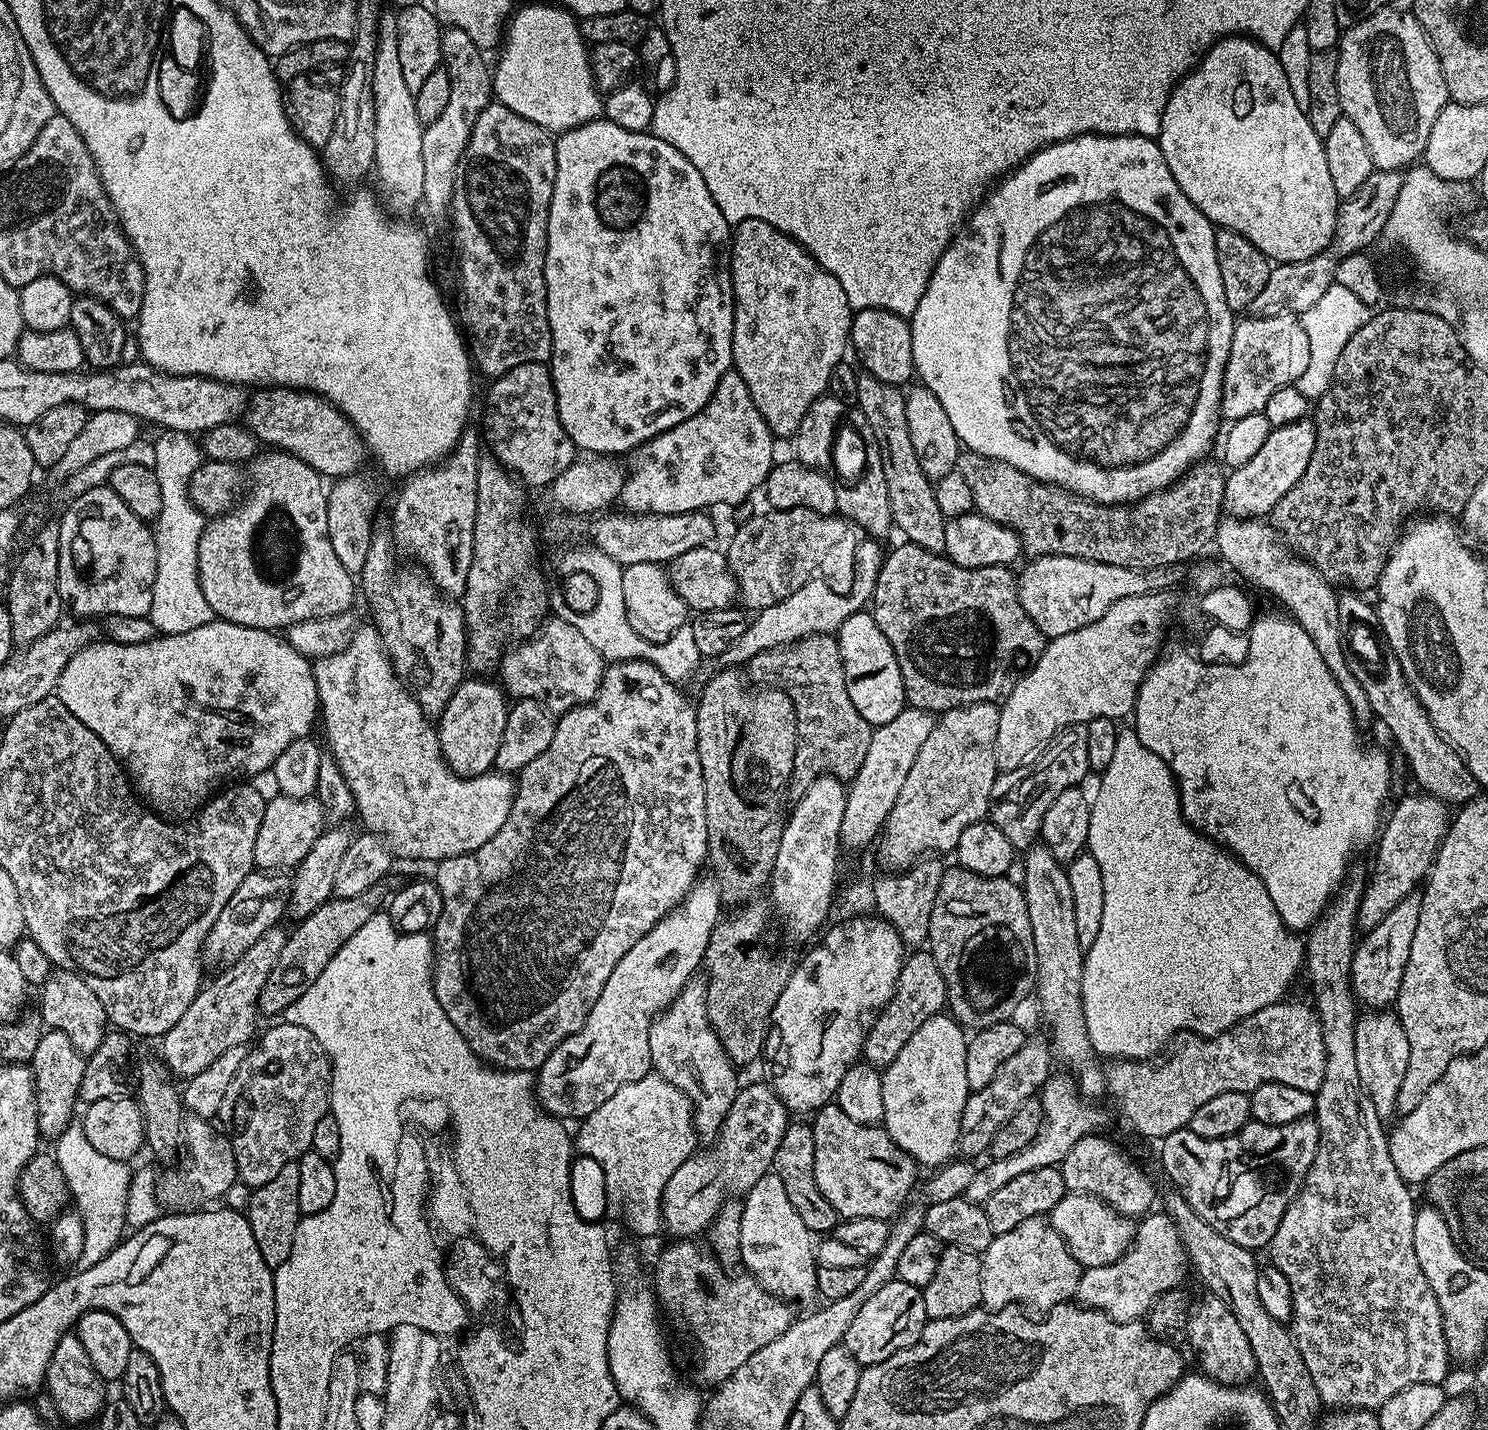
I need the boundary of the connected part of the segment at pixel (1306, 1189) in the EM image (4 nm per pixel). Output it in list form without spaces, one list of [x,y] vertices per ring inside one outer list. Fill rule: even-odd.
[[[1349,871],[1344,883],[1338,889],[1338,894],[1328,901],[1328,907],[1306,932],[1306,972],[1308,968],[1308,980],[1312,983],[1312,996],[1316,999],[1314,1011],[1317,1018],[1320,1019],[1322,1042],[1326,1046],[1326,1070],[1322,1074],[1322,1086],[1314,1094],[1316,1097],[1314,1119],[1320,1131],[1320,1137],[1318,1138],[1318,1150],[1314,1154],[1314,1162],[1306,1174],[1304,1185],[1300,1187],[1300,1193],[1292,1199],[1290,1206],[1282,1214],[1282,1222],[1278,1222],[1278,1230],[1274,1230],[1274,1238],[1268,1243],[1266,1249],[1267,1255],[1272,1255],[1271,1267],[1276,1268],[1284,1275],[1292,1295],[1292,1319],[1290,1321],[1292,1339],[1295,1340],[1298,1350],[1302,1354],[1302,1362],[1306,1362],[1306,1370],[1310,1370],[1310,1378],[1314,1378],[1314,1386],[1318,1386],[1321,1405],[1332,1410],[1354,1408],[1379,1410],[1390,1398],[1394,1398],[1394,1394],[1398,1394],[1398,1390],[1406,1390],[1406,1386],[1415,1384],[1443,1385],[1444,1379],[1448,1376],[1448,1364],[1450,1365],[1446,1334],[1442,1326],[1442,1310],[1438,1306],[1438,1298],[1434,1298],[1434,1290],[1430,1290],[1430,1282],[1426,1282],[1426,1274],[1422,1274],[1422,1266],[1418,1266],[1418,1254],[1414,1254],[1414,1218],[1418,1204],[1417,1201],[1412,1201],[1413,1189],[1404,1183],[1398,1170],[1394,1170],[1394,1162],[1388,1153],[1388,1136],[1386,1132],[1383,1132],[1381,1118],[1377,1115],[1370,1098],[1364,1093],[1364,1088],[1360,1084],[1358,1058],[1354,1058],[1354,1034],[1356,1033],[1358,1011],[1356,1012],[1357,1005],[1352,994],[1353,981],[1348,980],[1348,976],[1350,977],[1352,972],[1352,953],[1358,940],[1356,911],[1360,905],[1360,896],[1364,893],[1365,883],[1365,873]]]

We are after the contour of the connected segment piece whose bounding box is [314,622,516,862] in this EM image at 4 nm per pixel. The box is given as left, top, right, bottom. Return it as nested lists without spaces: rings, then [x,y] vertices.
[[[361,623],[347,646],[315,661],[314,671],[320,699],[319,715],[322,728],[324,724],[328,734],[327,751],[338,762],[342,778],[346,778],[346,786],[350,786],[350,794],[354,794],[358,820],[365,824],[367,831],[383,836],[397,857],[439,862],[486,846],[486,842],[502,830],[502,822],[506,822],[516,796],[513,777],[495,770],[480,776],[460,776],[453,772],[440,749],[439,731],[418,706],[405,681],[396,675],[375,624]]]

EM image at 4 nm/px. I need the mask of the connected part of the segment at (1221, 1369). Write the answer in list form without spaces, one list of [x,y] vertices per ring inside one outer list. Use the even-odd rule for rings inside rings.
[[[1211,1294],[1205,1295],[1205,1300],[1195,1301],[1194,1307],[1188,1313],[1188,1344],[1196,1351],[1196,1360],[1200,1363],[1199,1371],[1211,1380],[1220,1384],[1244,1386],[1248,1379],[1256,1376],[1254,1350],[1250,1350],[1250,1342],[1238,1326],[1238,1318],[1230,1314],[1230,1310],[1219,1298]]]

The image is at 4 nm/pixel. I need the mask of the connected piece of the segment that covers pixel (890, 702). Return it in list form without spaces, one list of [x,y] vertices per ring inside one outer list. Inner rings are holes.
[[[871,611],[850,614],[835,637],[842,654],[842,670],[846,670],[846,690],[858,714],[873,726],[898,718],[906,707],[902,670],[898,666],[894,646],[890,646],[890,642],[886,642],[886,634],[878,630],[878,622],[874,622]]]

